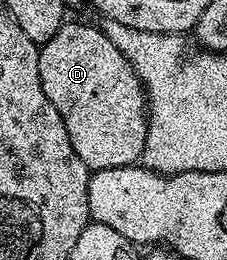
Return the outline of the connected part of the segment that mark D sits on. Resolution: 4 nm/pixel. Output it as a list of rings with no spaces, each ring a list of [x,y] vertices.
[[[66,21],[62,23],[61,28],[55,33],[55,37],[51,37],[51,41],[40,44],[39,47],[39,81],[43,85],[43,93],[47,93],[47,101],[51,101],[51,105],[55,105],[55,109],[59,109],[59,117],[63,117],[63,125],[67,125],[67,137],[71,137],[71,145],[75,145],[75,153],[79,153],[79,161],[83,161],[83,165],[89,167],[90,172],[98,171],[99,169],[119,169],[120,167],[132,167],[138,162],[143,153],[143,145],[147,141],[147,125],[149,124],[149,112],[147,110],[147,96],[144,87],[141,85],[141,78],[137,76],[137,71],[127,61],[127,57],[119,50],[115,49],[115,45],[111,45],[111,41],[102,33],[100,26],[89,23],[72,23]]]

